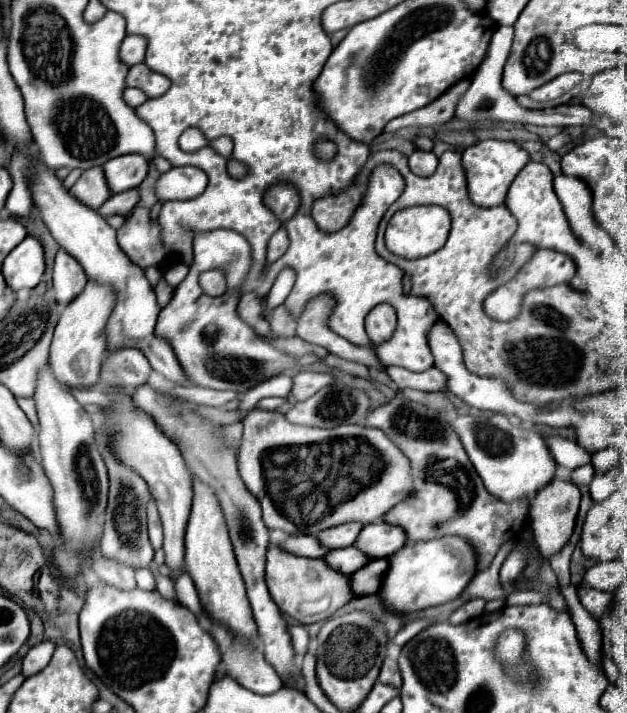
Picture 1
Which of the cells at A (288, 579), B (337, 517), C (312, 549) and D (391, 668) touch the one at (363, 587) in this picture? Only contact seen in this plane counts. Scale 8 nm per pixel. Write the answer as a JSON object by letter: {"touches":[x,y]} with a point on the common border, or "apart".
{"A":{"touches":[349,587]},"B":"apart","C":"apart","D":"apart"}

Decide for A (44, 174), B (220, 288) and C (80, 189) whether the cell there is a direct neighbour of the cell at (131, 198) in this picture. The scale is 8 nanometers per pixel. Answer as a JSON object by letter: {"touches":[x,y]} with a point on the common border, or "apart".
{"A":{"touches":[100,214]},"B":"apart","C":{"touches":[104,202]}}

